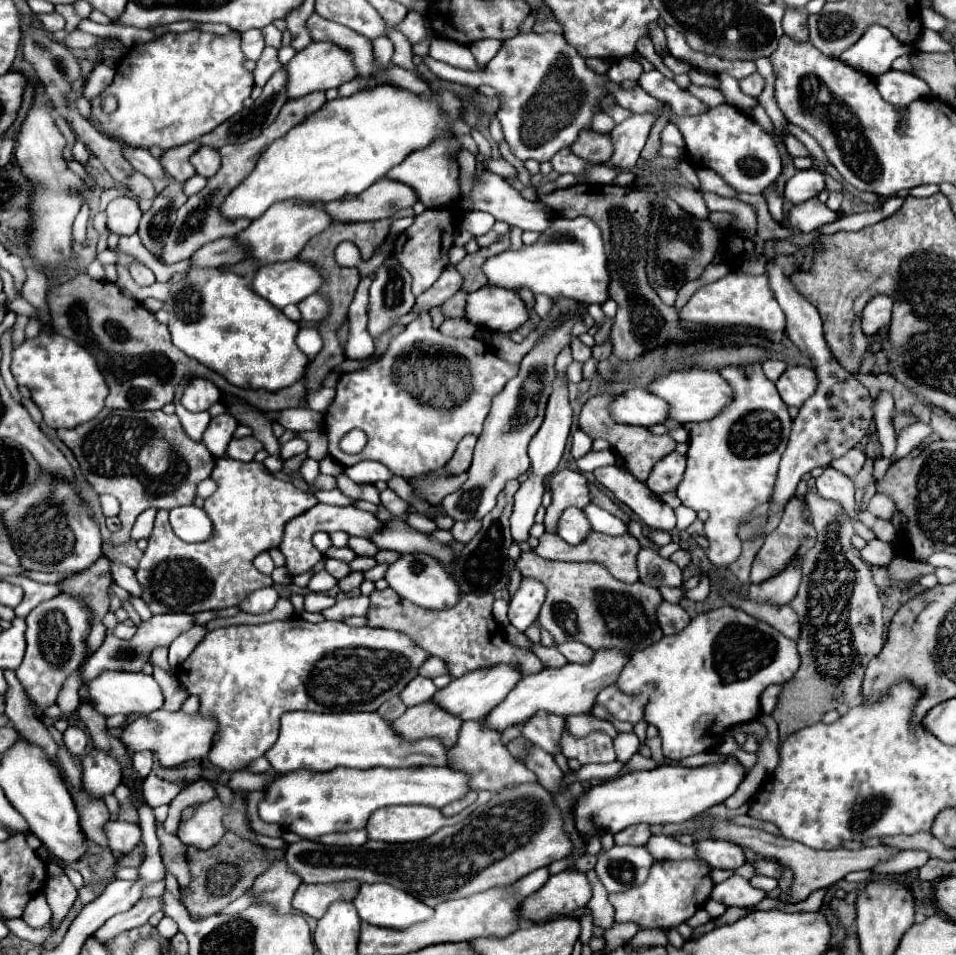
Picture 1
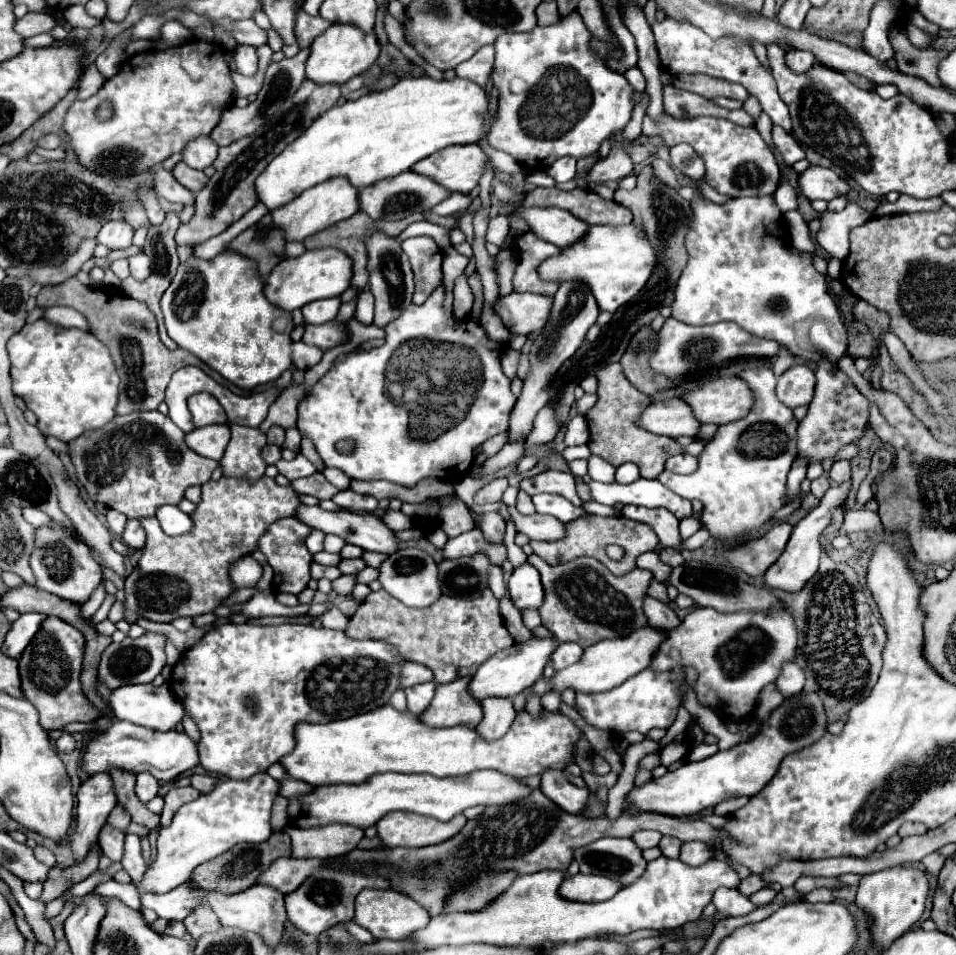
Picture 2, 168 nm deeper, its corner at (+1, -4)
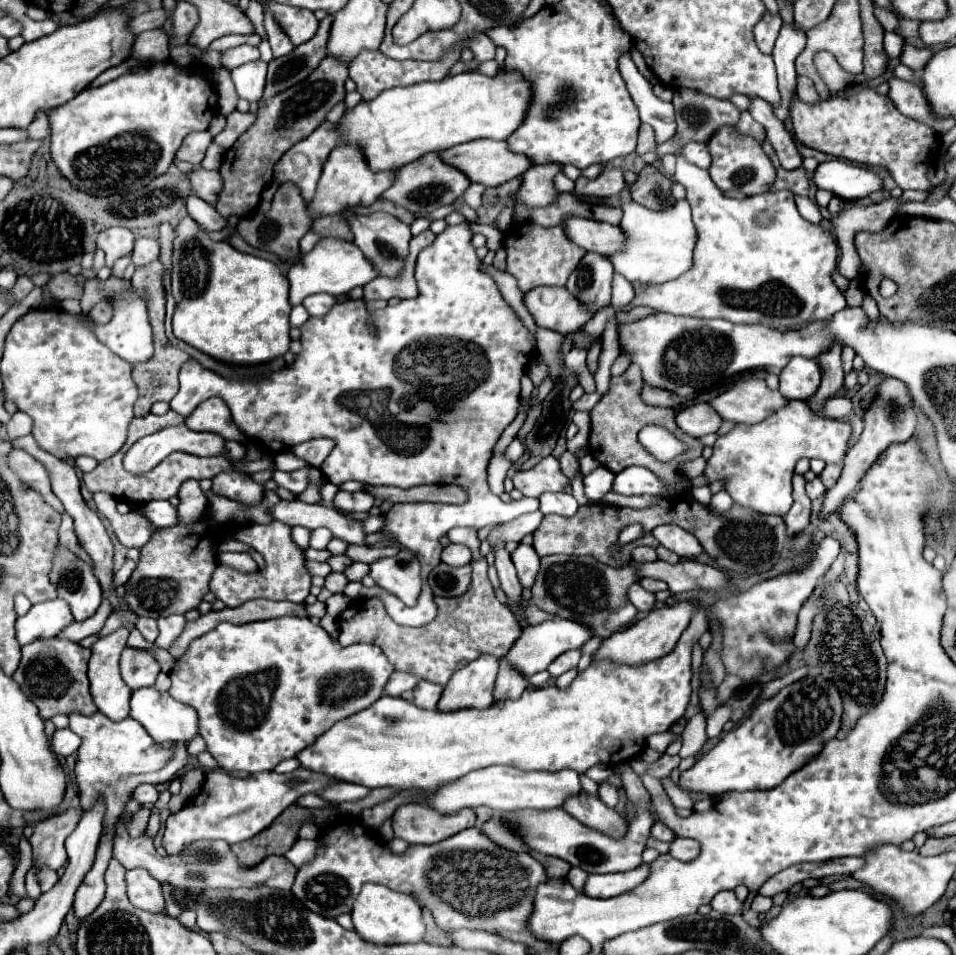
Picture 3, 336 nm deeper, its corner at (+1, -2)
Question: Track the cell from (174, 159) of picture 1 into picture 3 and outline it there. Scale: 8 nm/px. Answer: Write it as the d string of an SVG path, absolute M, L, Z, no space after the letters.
M196 169L190 173L190 181L192 181L192 187L194 187L194 193L204 199L206 203L210 205L216 205L218 201L218 195L224 187L222 183L222 177L218 171L206 171L206 169Z

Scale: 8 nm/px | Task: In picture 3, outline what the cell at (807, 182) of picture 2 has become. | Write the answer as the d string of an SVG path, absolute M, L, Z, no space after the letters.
M846 161L820 163L814 173L814 183L818 189L826 189L846 201L856 201L882 189L882 179L872 169Z

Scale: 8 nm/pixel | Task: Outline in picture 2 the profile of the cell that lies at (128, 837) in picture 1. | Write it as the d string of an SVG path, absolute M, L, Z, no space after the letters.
M126 835L122 867L124 867L126 873L130 873L132 881L138 881L142 877L142 873L146 871L146 863L144 863L144 857L142 857L142 847L140 847L138 835Z

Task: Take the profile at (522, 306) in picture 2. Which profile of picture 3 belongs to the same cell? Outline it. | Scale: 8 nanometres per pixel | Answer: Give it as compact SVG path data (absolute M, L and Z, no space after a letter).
M538 287L526 293L524 301L536 325L562 335L582 329L586 321L594 317L588 305L570 295L566 287Z

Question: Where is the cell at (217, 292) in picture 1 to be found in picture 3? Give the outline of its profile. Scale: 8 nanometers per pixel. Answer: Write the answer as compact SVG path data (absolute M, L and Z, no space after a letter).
M184 217L176 227L174 257L172 257L172 295L176 299L174 335L202 353L236 365L258 365L284 355L290 349L290 303L288 279L282 269L266 259L242 253L228 241L212 241L208 233L192 219Z

